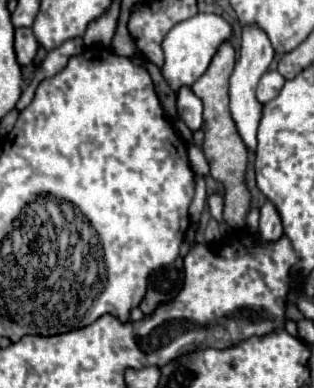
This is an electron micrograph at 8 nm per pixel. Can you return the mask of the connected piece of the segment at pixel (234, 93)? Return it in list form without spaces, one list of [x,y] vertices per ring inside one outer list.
[[[243,29],[239,61],[235,63],[233,75],[229,79],[229,99],[231,99],[231,115],[237,125],[237,131],[243,139],[243,143],[251,151],[257,149],[257,127],[259,127],[261,111],[263,111],[263,105],[255,97],[255,87],[257,87],[257,81],[261,79],[261,75],[269,69],[271,61],[273,61],[273,49],[271,49],[271,43],[267,41],[267,35],[261,29]]]

